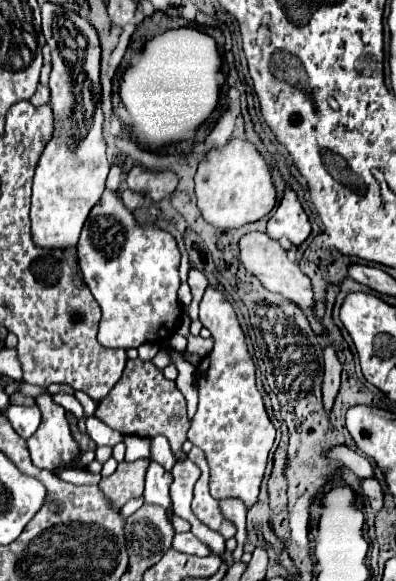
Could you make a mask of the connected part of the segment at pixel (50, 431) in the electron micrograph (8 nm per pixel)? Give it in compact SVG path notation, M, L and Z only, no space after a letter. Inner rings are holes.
M43 392L35 396L35 402L41 410L43 416L55 416L55 420L41 420L39 430L27 438L27 446L31 452L31 460L37 468L53 472L55 468L61 466L71 466L71 468L83 468L81 464L81 450L79 444L73 440L65 410L63 406L55 404L49 392ZM49 408L49 410L43 410Z

